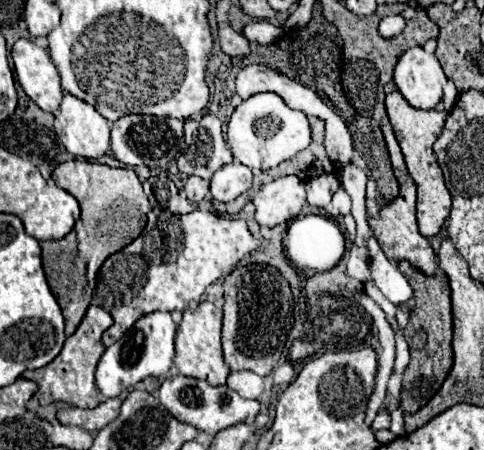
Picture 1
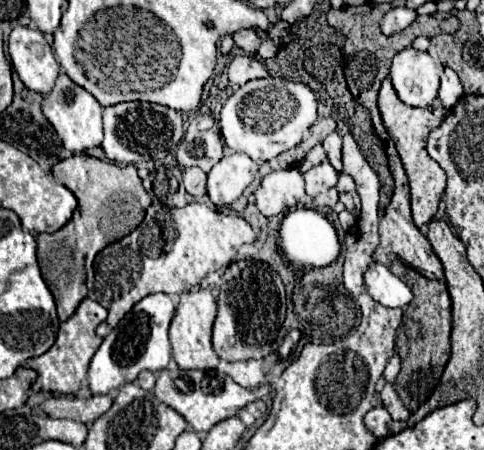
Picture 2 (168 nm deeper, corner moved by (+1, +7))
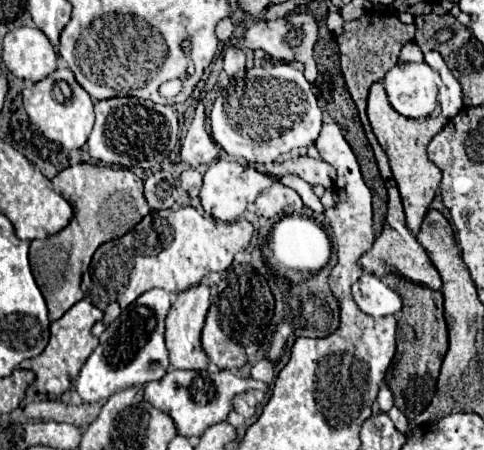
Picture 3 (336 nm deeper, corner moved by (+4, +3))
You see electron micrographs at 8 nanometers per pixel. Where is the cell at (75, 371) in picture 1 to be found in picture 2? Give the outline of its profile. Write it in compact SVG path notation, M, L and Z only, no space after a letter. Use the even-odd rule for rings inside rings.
M85 298L77 312L61 324L59 328L59 334L57 334L57 340L55 344L43 354L43 356L37 356L37 358L31 358L31 360L25 360L21 366L23 368L31 368L37 372L37 382L41 384L41 390L43 392L53 392L53 394L73 394L77 396L81 388L87 388L87 370L89 370L89 362L93 358L93 354L97 352L97 348L101 346L103 338L95 334L95 328L107 318L107 310L91 300L91 298Z

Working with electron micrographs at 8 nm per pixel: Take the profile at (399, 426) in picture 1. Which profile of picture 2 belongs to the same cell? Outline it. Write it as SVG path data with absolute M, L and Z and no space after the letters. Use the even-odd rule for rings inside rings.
M385 382L383 390L381 390L381 400L383 400L383 404L389 410L389 414L391 414L393 420L407 420L409 418L409 412L403 406L403 402L399 400L399 396L397 396L397 392L395 392L395 388L393 388L391 382Z

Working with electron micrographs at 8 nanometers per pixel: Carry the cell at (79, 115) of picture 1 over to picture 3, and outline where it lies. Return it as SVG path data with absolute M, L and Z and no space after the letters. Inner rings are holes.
M58 66L52 74L48 74L44 80L26 86L22 90L24 110L30 116L30 122L38 126L38 130L52 142L62 144L66 150L82 148L92 132L94 126L94 104L88 92L80 88L76 78L66 66Z

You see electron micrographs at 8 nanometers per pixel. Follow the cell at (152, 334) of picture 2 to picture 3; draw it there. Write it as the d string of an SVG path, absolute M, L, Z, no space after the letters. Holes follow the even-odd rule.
M154 288L138 296L100 336L98 348L84 362L74 390L84 402L104 402L118 390L144 386L168 372L168 350L164 346L164 318L170 310L170 294Z

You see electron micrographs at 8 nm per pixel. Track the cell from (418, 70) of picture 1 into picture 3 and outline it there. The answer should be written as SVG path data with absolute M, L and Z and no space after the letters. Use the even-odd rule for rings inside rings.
M398 62L384 78L392 108L406 118L426 118L436 108L440 75L426 62Z

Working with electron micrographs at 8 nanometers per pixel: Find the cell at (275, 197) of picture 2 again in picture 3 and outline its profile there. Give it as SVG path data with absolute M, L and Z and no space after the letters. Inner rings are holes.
M280 182L272 184L256 198L256 214L262 218L280 218L302 210L300 196L292 190L282 186Z

